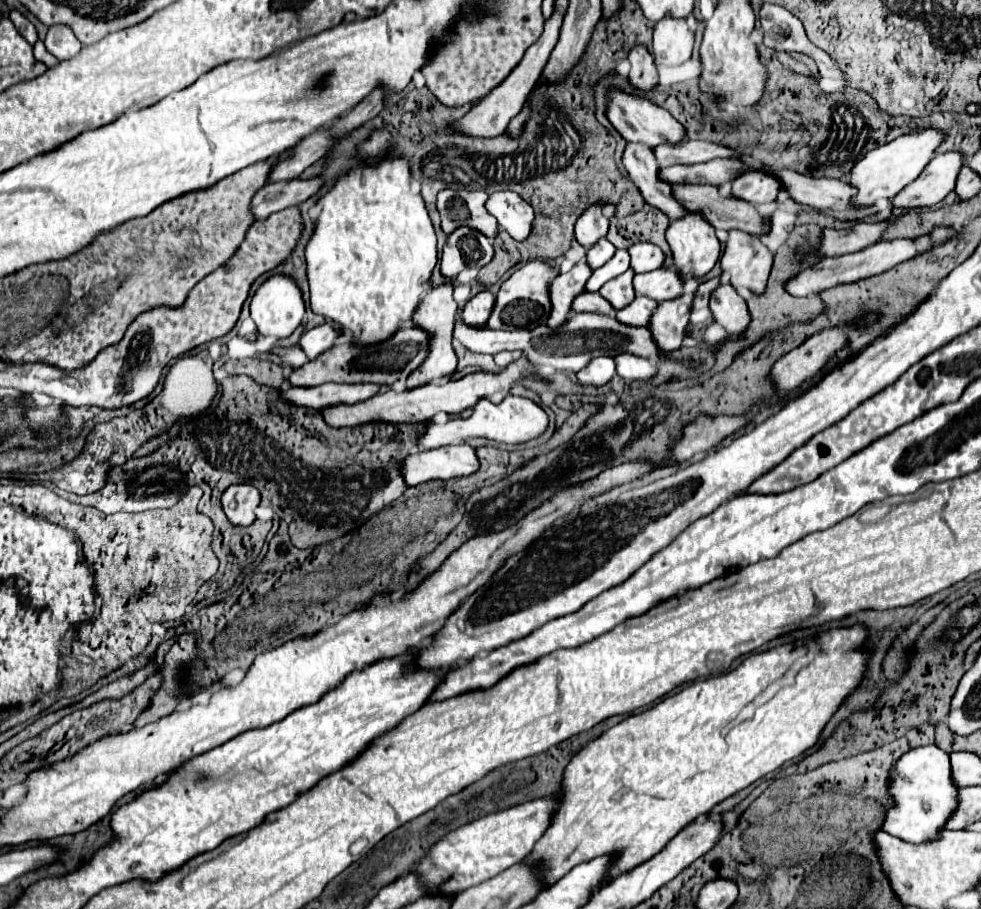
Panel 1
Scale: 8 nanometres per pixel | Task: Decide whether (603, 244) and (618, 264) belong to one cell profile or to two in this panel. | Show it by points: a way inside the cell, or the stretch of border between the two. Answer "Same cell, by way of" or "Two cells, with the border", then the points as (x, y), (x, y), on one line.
Two cells, with the border (592, 271), (595, 271), (596, 269), (603, 267), (609, 260), (611, 260), (611, 258), (613, 258), (615, 252), (618, 249)

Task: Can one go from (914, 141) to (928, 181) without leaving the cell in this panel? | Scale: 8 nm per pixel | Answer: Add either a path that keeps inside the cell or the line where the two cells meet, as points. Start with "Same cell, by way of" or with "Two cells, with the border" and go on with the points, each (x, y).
Two cells, with the border (891, 200), (905, 186), (914, 182), (919, 177), (919, 174), (922, 174), (923, 170), (926, 169), (927, 164), (931, 163), (936, 153), (938, 153)

